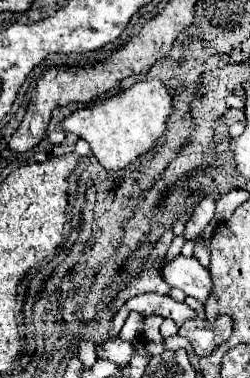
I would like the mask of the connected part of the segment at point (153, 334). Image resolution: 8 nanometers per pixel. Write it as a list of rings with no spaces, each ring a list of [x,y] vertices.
[[[150,315],[145,317],[143,327],[144,336],[155,343],[163,342],[164,339],[160,334],[160,326],[163,321],[164,318],[160,315]]]

